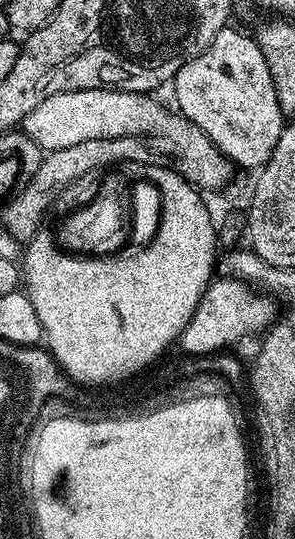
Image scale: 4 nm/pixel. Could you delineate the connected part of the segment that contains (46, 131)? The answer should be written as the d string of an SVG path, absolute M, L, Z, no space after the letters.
M73 90L48 96L44 104L36 104L36 108L28 112L28 116L20 124L20 130L44 152L72 148L72 144L80 144L84 140L108 140L109 138L151 140L152 138L159 150L171 158L169 161L173 169L183 174L195 186L203 191L223 189L227 185L225 182L230 178L231 162L219 152L216 144L212 144L212 140L208 140L208 136L204 136L204 132L200 132L200 128L196 128L196 124L192 124L184 115L173 109L170 110L165 110L150 94L137 94L127 90Z

